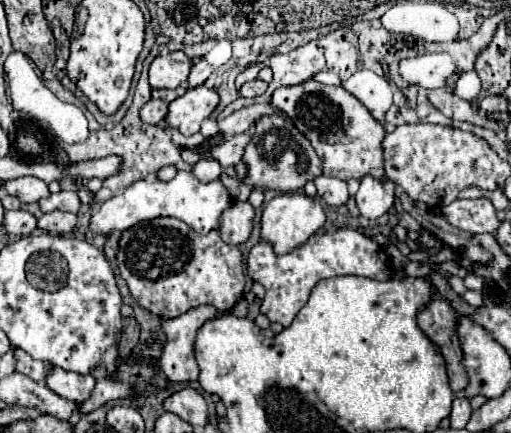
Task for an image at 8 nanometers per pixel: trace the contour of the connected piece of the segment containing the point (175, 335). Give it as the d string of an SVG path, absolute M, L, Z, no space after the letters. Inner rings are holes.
M200 306L174 320L164 320L162 330L166 334L164 354L160 360L160 372L170 382L196 382L198 364L194 360L194 336L196 330L216 316L222 316L216 308Z

